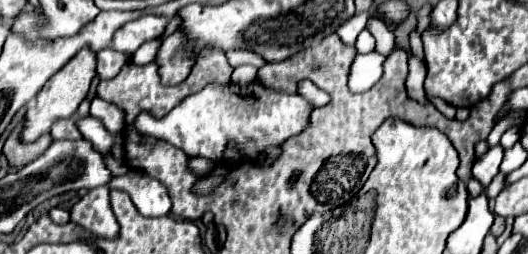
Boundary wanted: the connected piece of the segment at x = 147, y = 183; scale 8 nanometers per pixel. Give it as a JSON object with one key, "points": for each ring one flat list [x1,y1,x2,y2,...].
{"points":[[131,171,127,175,115,177,111,189,127,191,143,217,163,217,171,211,171,199,167,189,151,175,141,171]]}

